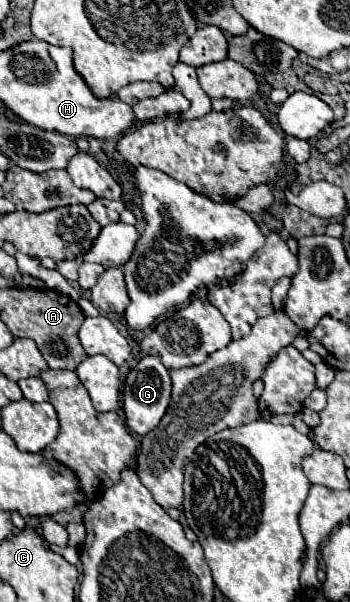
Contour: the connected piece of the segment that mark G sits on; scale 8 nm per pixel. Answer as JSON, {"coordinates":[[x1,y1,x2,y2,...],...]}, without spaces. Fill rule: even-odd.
{"coordinates":[[147,355,143,357,127,375,125,379,125,389,123,389,123,411,125,411,125,423,129,427,131,433,137,435,147,435,149,431,153,431,161,417,167,411,171,399,171,377,169,371,165,369,165,365,159,361,159,357]]}

